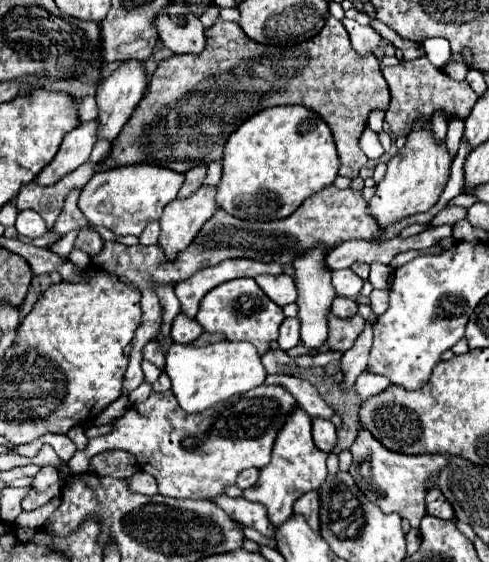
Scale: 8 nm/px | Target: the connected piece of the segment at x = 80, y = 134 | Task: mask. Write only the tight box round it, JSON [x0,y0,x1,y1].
[37,120,99,186]

